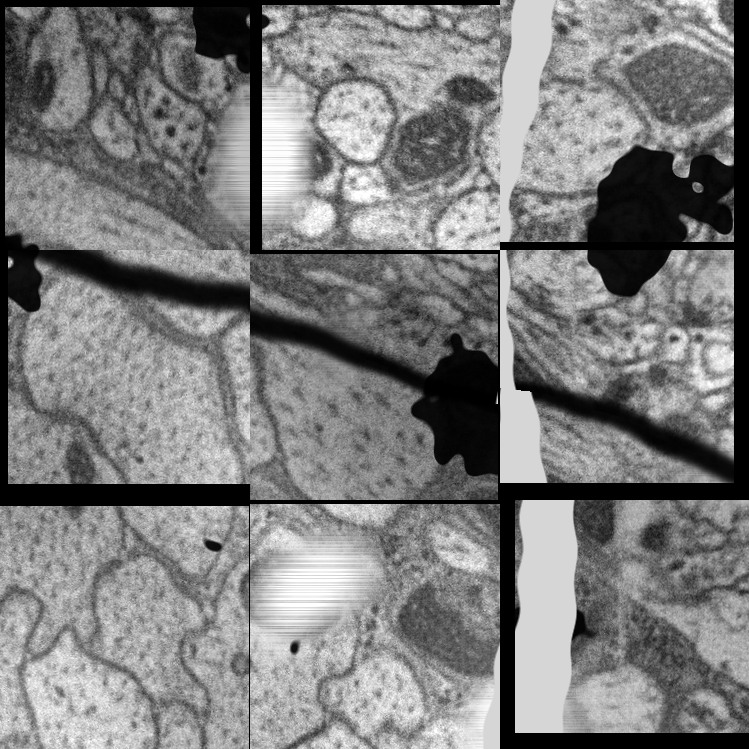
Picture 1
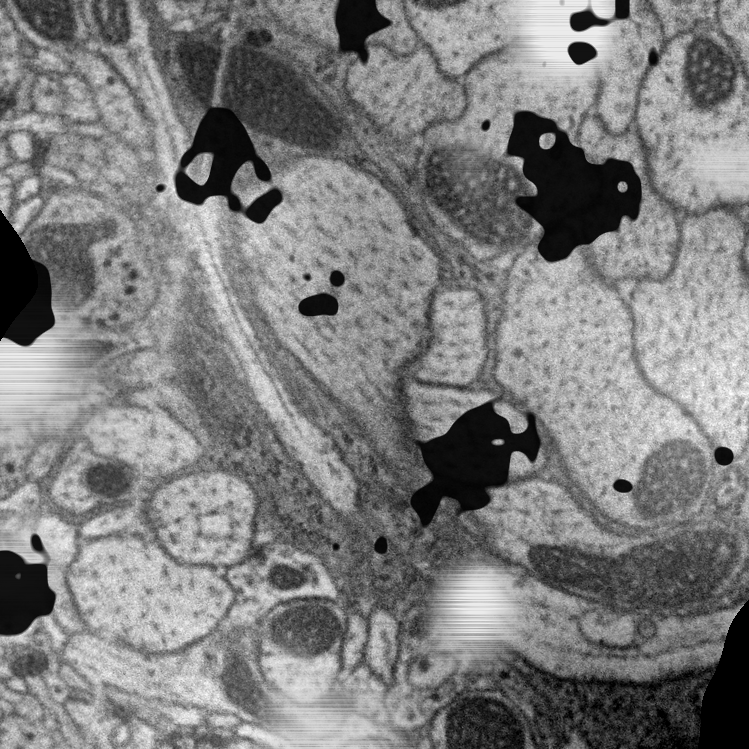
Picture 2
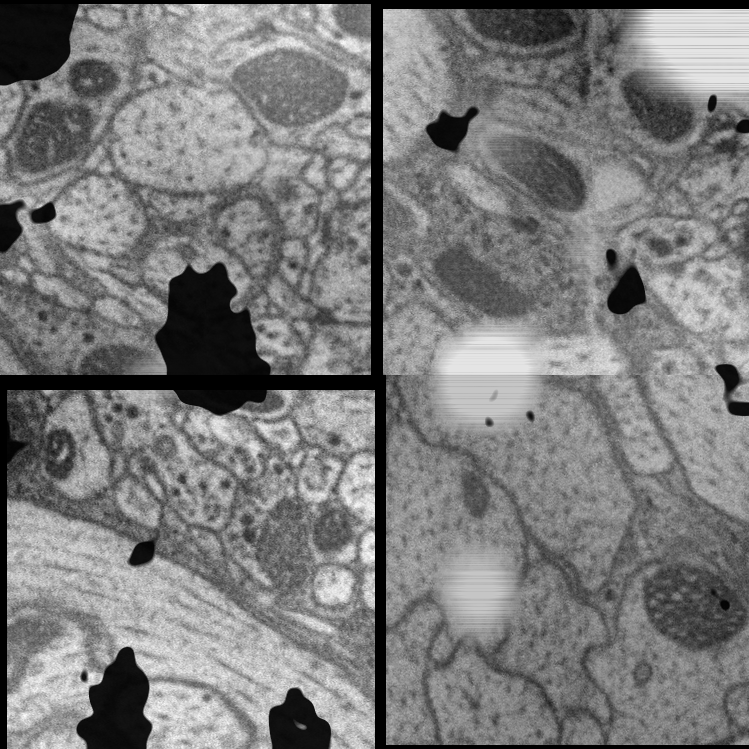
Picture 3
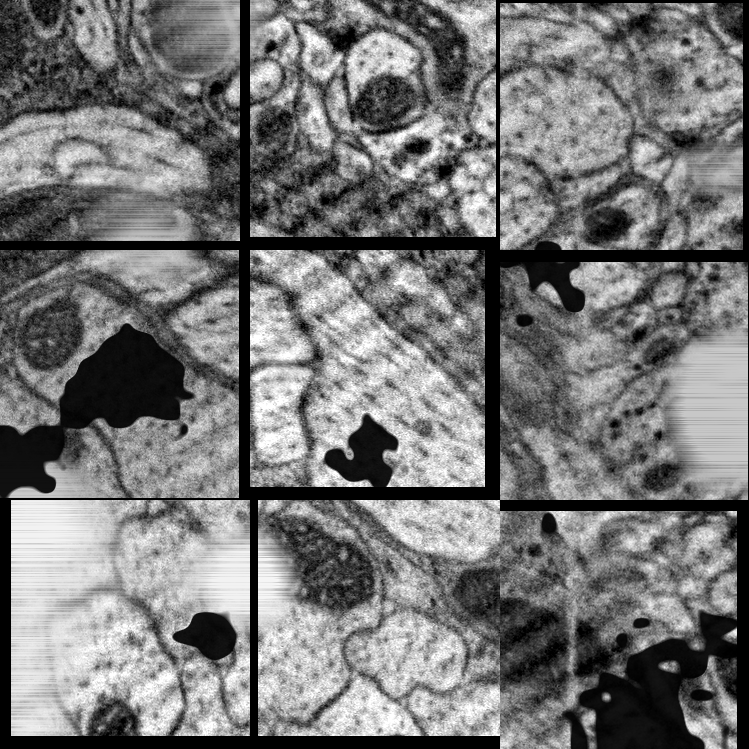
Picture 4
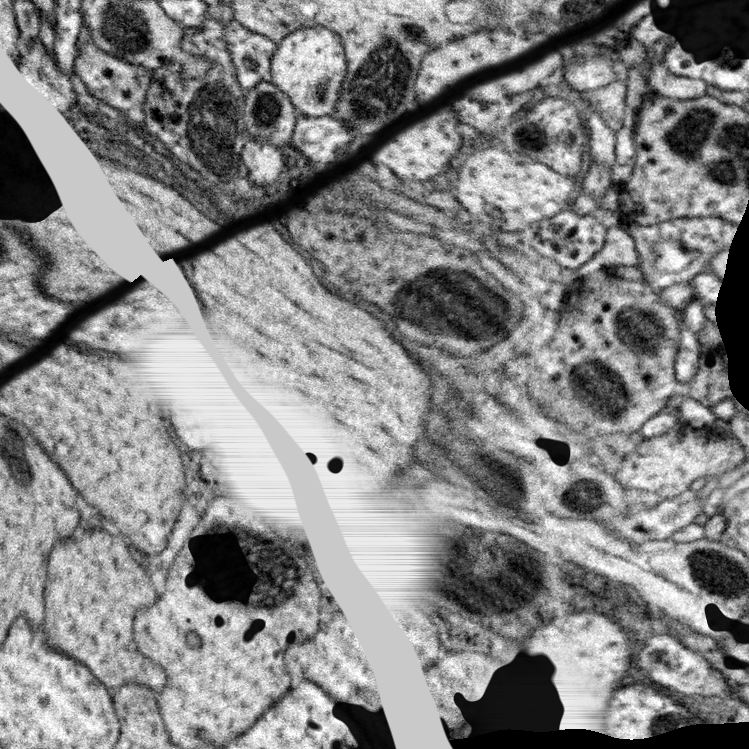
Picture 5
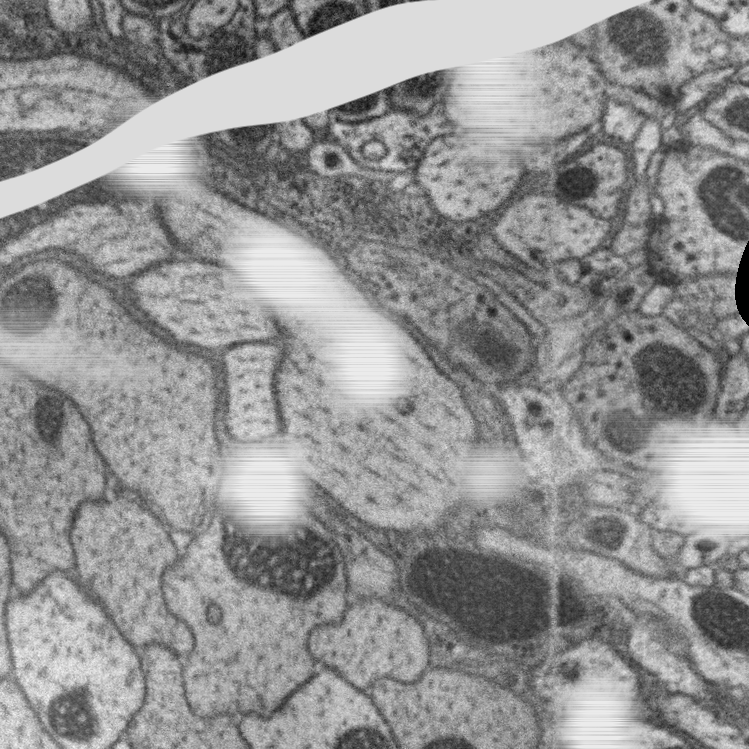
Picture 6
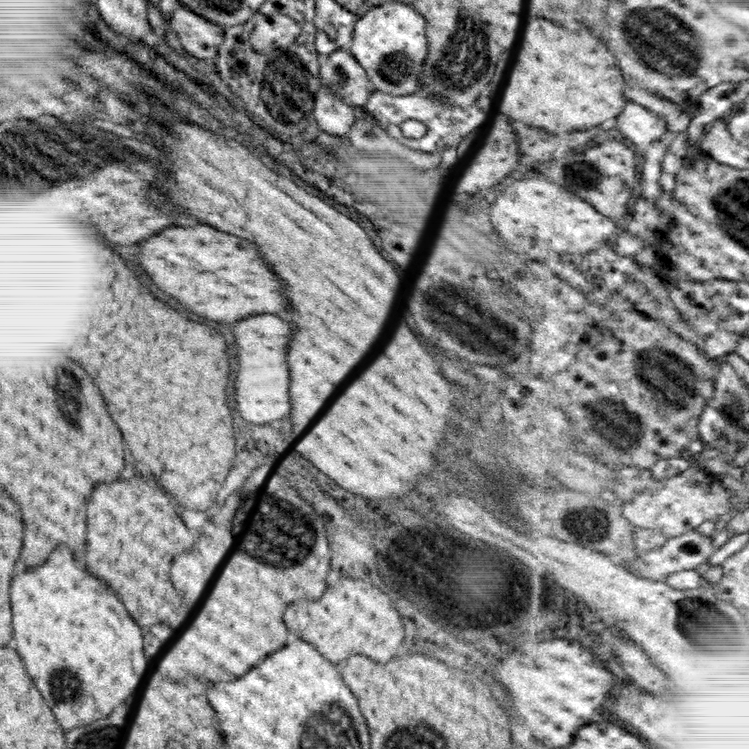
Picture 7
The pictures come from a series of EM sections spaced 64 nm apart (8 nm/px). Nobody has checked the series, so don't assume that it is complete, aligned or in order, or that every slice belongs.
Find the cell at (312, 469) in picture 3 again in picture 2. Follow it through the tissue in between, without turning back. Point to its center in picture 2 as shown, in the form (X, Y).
(365, 693)

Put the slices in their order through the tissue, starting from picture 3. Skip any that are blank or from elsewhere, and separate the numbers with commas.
3, 1, 5, 7, 6, 4, 2

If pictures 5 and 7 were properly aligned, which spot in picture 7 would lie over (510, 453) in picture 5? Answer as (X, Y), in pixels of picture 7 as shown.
(515, 470)

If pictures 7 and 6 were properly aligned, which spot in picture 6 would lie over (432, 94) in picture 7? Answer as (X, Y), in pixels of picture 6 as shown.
(391, 116)

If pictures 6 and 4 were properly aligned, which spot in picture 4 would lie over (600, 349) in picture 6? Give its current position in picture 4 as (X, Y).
(632, 400)

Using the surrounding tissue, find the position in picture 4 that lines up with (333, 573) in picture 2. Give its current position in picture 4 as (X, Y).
(373, 159)

